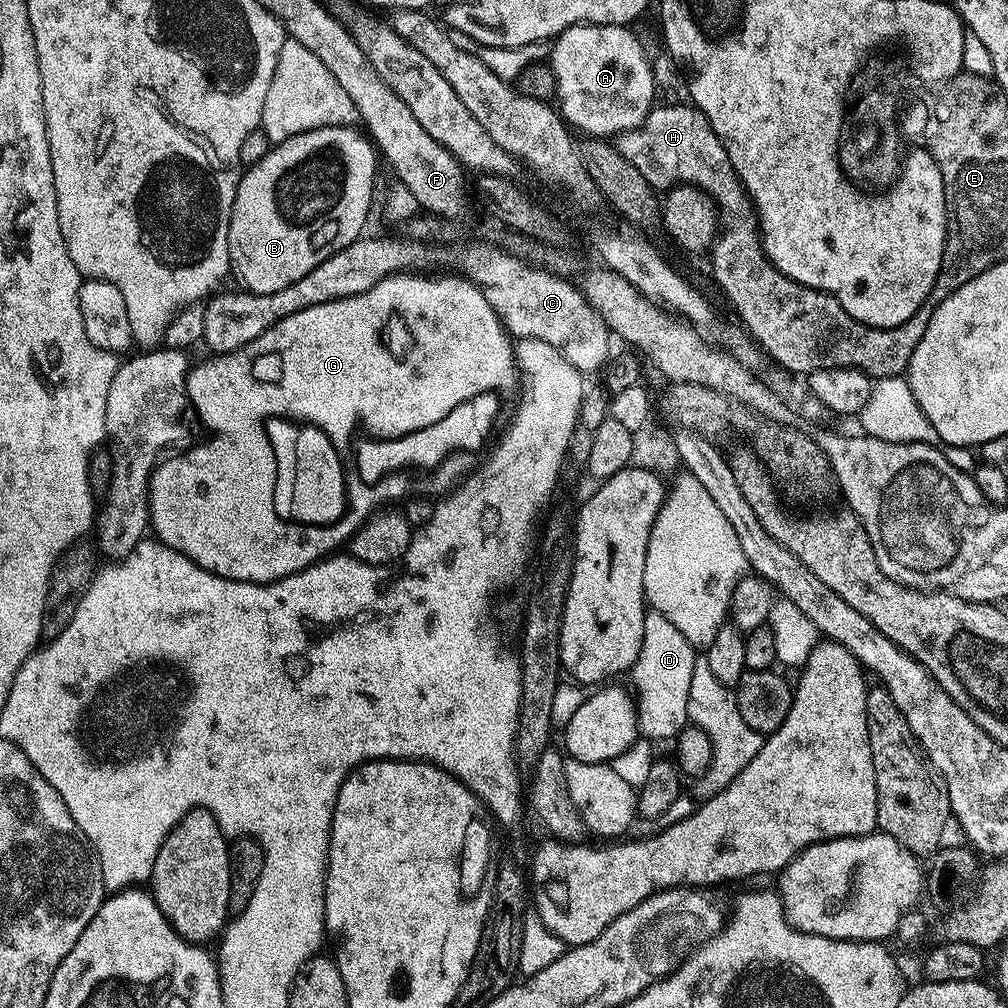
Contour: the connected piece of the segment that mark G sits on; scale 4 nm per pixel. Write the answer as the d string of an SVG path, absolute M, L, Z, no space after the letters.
M416 274L387 276L378 286L357 296L298 310L298 314L282 318L258 334L258 338L246 342L246 346L233 352L209 355L209 360L201 364L193 363L189 367L187 399L220 435L220 444L200 444L181 456L161 459L153 468L152 478L148 482L148 511L151 531L161 544L168 544L175 552L189 556L197 566L216 576L251 584L273 584L304 568L311 568L335 553L343 540L343 544L351 541L362 523L385 503L383 500L402 499L411 484L420 492L447 493L457 481L477 467L484 439L495 428L497 433L507 432L509 421L500 420L496 424L496 419L503 414L508 400L515 401L518 396L518 369L513 341L491 308L489 297L471 280L456 274L444 276L441 280L412 275Z

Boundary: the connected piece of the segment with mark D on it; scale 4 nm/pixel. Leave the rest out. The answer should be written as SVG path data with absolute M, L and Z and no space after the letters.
M652 609L645 613L642 650L630 669L630 677L640 692L636 698L637 722L639 733L645 739L672 740L687 727L691 679L698 667L696 656L697 649L664 614Z

